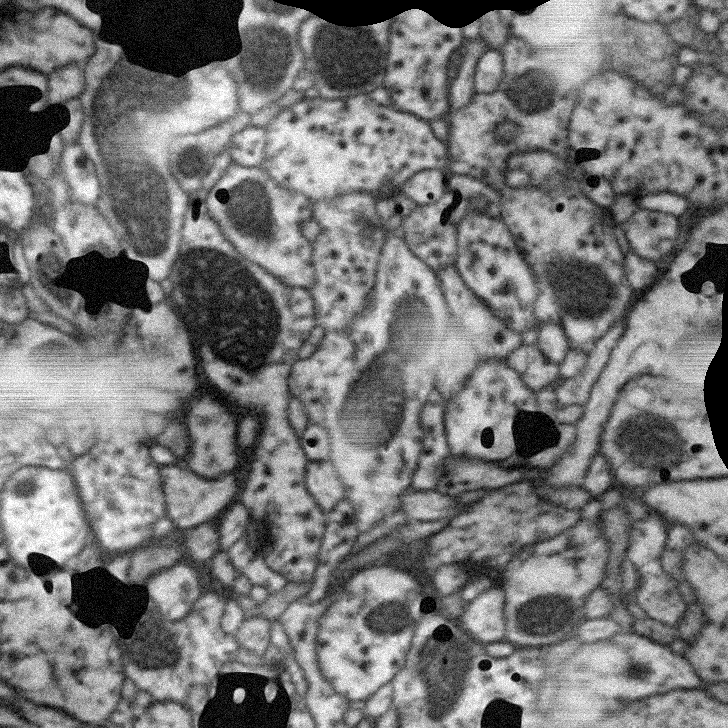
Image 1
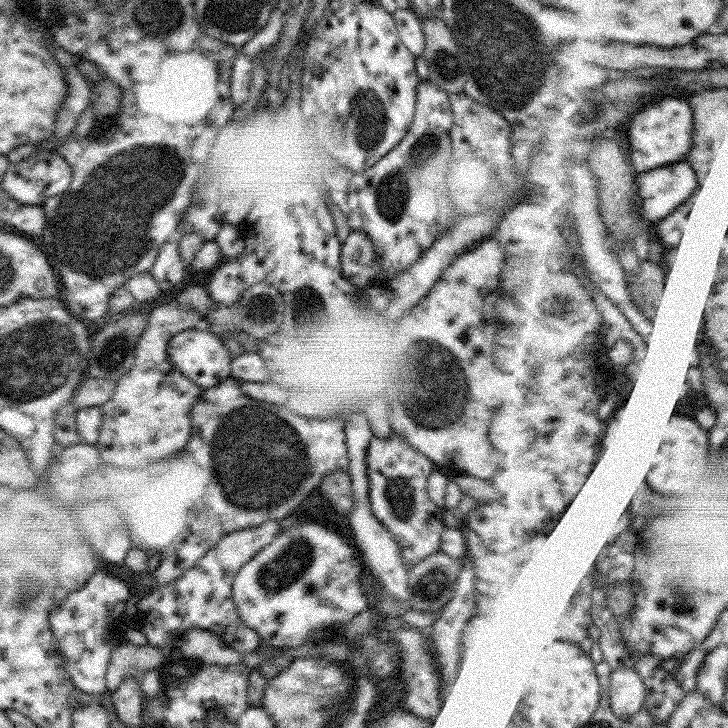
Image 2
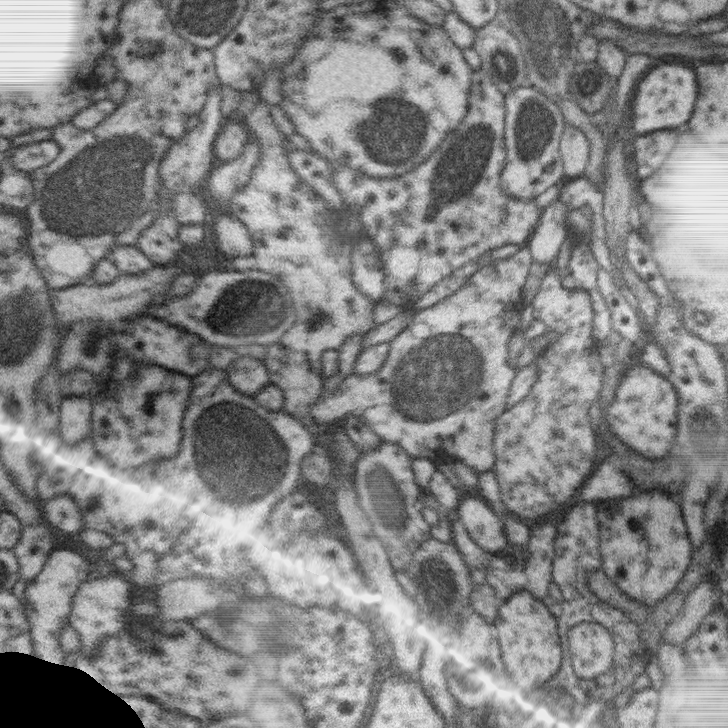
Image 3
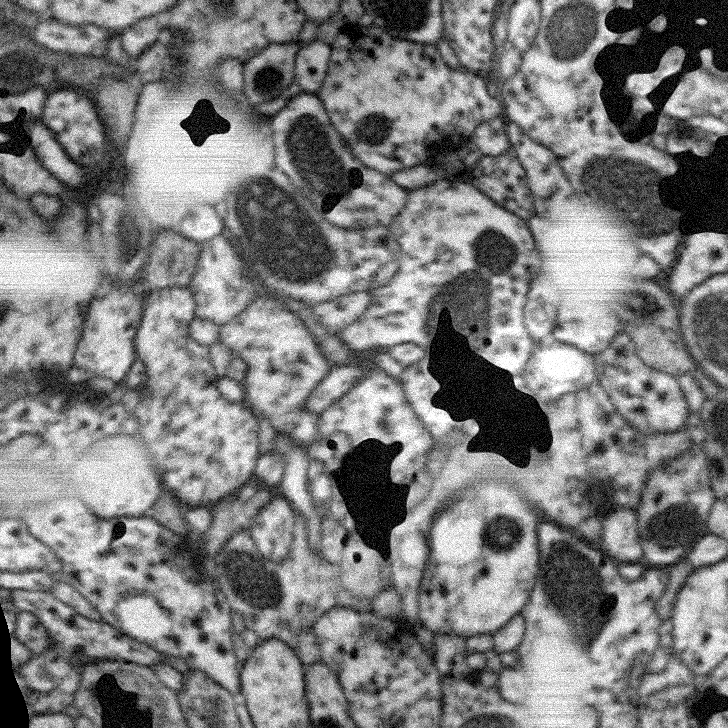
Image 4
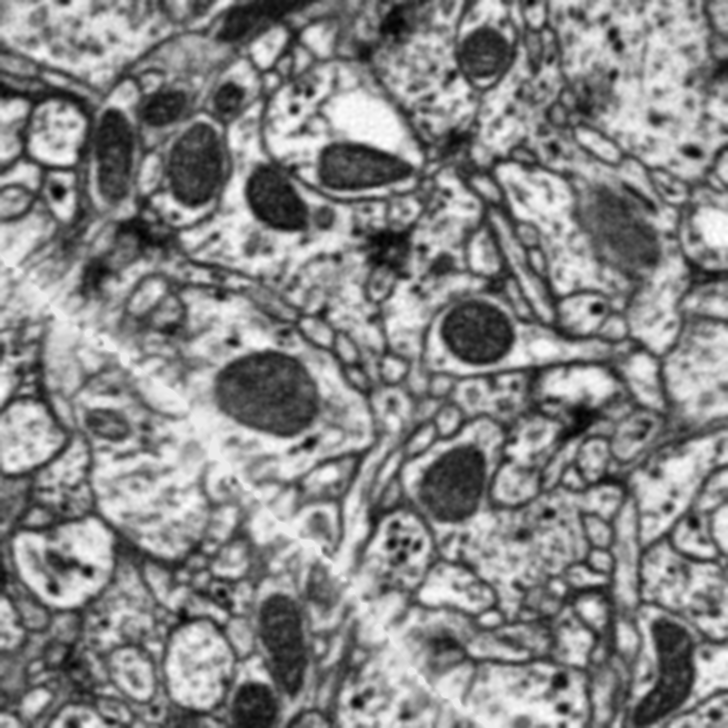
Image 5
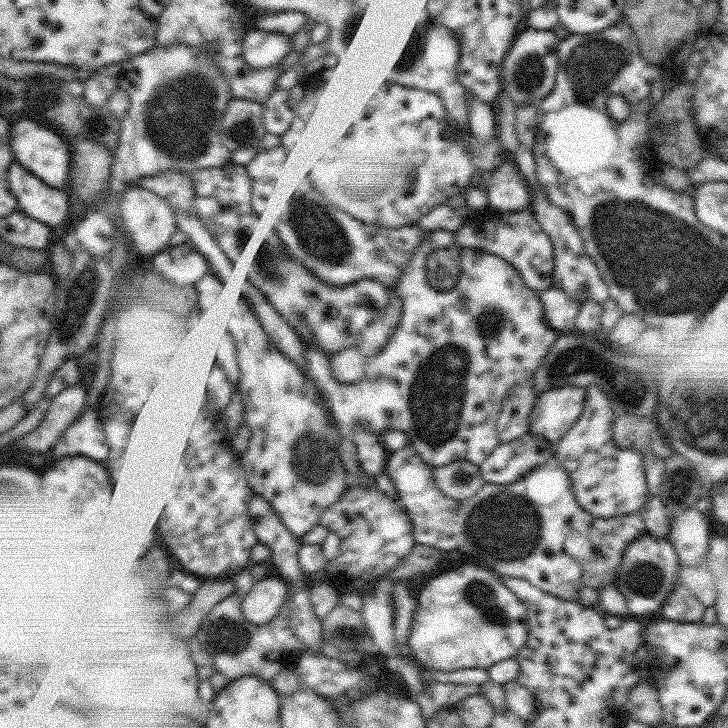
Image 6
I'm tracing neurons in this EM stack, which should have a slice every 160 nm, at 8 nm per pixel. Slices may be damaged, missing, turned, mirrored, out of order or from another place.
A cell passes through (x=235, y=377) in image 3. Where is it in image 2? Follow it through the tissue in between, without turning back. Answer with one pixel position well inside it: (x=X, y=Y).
(x=249, y=366)

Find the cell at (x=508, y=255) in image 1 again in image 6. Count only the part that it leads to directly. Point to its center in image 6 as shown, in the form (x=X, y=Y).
(x=573, y=270)

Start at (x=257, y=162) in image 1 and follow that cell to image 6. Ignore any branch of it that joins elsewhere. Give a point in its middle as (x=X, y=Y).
(x=279, y=109)

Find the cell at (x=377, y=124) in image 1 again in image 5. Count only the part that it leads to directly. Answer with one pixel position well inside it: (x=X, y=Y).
(x=334, y=127)

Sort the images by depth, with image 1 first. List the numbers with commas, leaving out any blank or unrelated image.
1, 4, 6, 2, 3, 5

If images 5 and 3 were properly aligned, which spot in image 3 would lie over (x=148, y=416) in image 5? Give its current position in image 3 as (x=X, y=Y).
(x=542, y=391)

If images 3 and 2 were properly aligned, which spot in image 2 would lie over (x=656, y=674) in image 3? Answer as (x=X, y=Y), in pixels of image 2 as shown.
(x=698, y=701)

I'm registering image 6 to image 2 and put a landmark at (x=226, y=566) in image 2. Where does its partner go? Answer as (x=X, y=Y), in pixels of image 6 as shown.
(x=536, y=608)

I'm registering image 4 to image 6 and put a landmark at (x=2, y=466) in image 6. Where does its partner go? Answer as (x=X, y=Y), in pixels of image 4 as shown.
(x=32, y=452)

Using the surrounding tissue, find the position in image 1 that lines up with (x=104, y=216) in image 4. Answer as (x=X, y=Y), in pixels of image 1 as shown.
(x=36, y=283)

